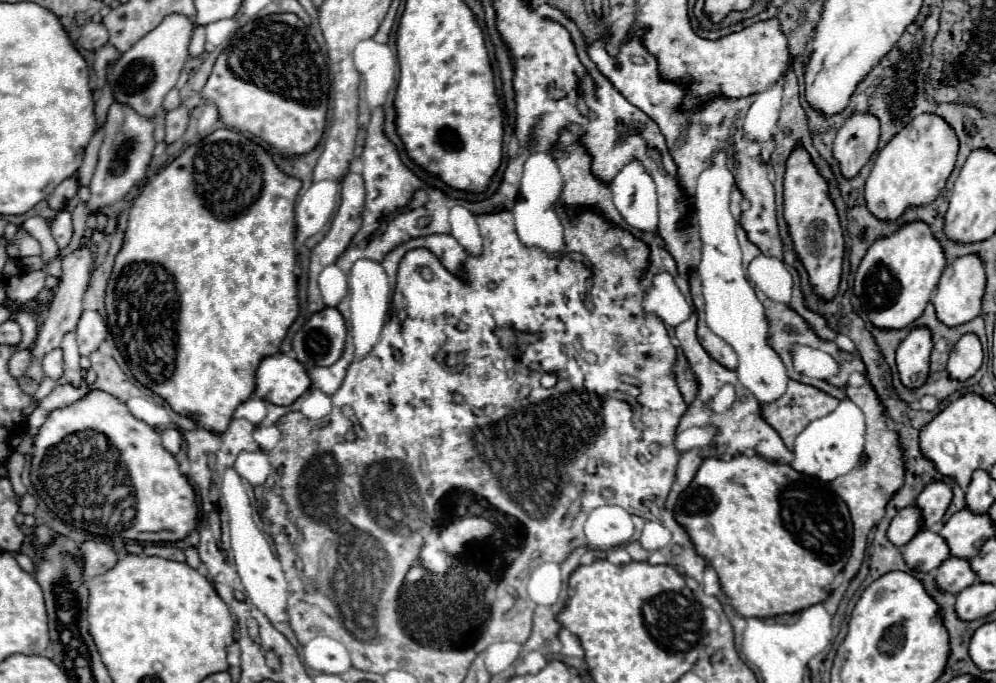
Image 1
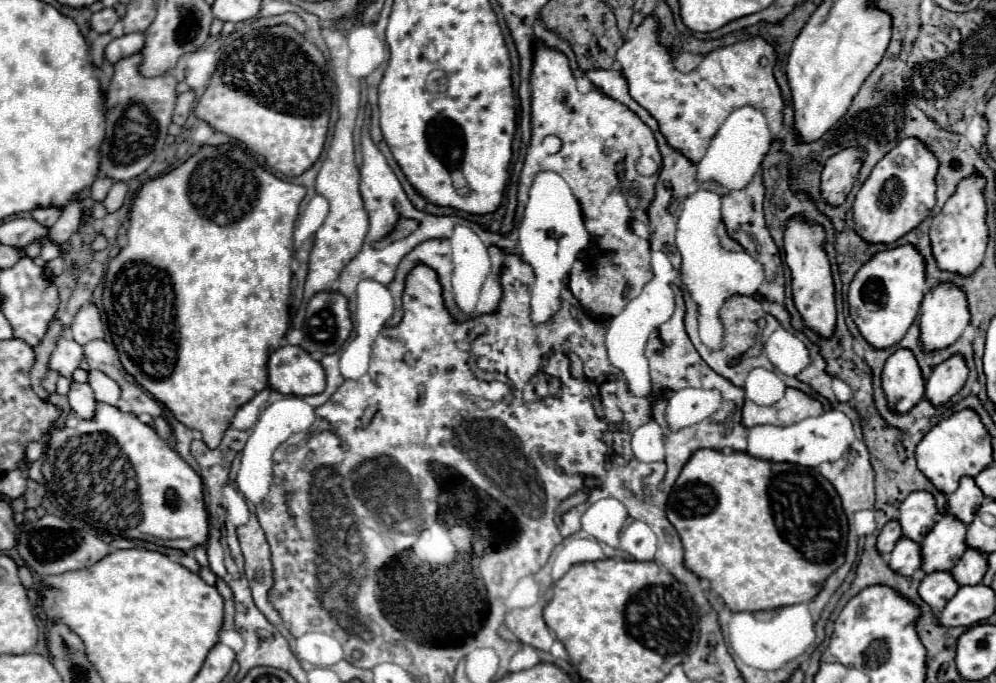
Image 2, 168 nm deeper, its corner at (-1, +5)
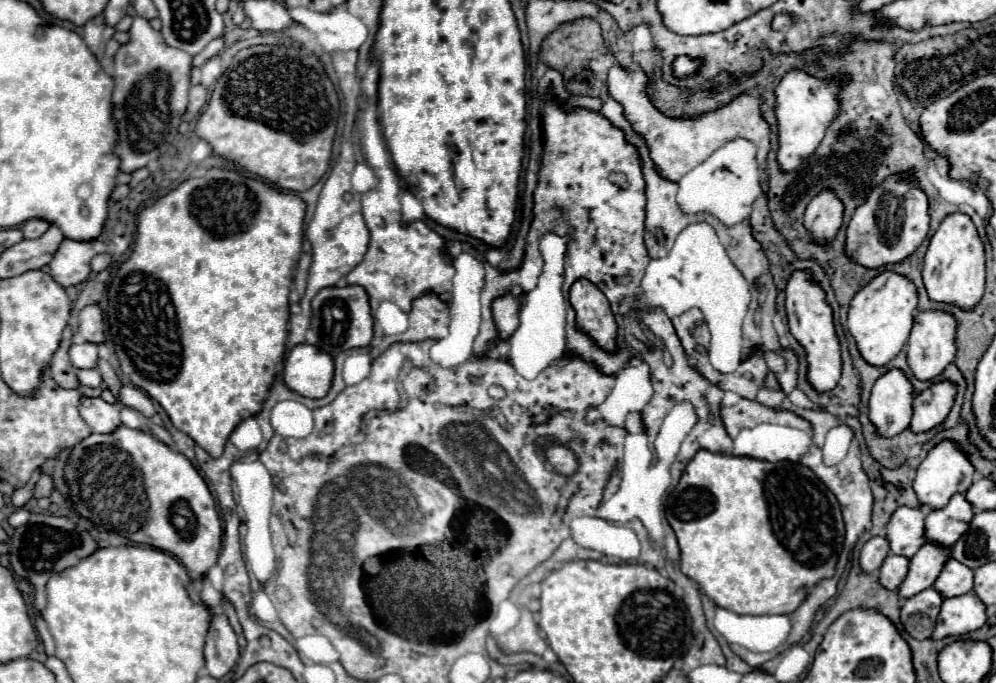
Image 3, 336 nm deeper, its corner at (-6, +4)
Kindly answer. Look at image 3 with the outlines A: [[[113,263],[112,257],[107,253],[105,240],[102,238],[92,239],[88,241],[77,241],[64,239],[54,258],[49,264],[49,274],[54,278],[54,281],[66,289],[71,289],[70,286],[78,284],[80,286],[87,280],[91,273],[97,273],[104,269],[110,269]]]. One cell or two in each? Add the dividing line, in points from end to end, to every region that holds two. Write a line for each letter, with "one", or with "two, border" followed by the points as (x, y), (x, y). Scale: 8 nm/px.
A: two, border (106, 251), (97, 253), (90, 260), (91, 272)

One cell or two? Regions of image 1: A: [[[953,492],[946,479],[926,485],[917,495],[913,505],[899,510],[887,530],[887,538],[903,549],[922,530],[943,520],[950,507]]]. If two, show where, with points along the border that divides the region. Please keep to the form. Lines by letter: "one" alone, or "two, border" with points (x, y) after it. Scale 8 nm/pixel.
A: two, border (913, 505), (921, 511), (921, 525), (923, 527)

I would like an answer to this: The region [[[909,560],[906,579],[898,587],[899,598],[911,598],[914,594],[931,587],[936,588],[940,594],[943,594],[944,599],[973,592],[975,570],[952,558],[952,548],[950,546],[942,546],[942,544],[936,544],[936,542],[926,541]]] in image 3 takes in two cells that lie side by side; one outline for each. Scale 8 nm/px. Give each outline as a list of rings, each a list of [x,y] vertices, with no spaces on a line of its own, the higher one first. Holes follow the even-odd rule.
[[[926,541],[918,552],[909,558],[906,579],[898,587],[899,598],[911,598],[914,594],[934,587],[944,564],[952,557],[952,548],[936,542]]]
[[[951,557],[944,564],[944,568],[936,582],[934,582],[933,588],[943,594],[944,599],[973,592],[974,571],[972,568],[965,566],[963,562],[958,562],[958,560]]]

